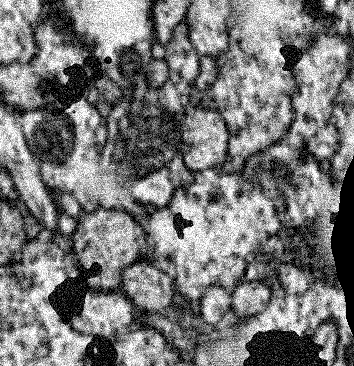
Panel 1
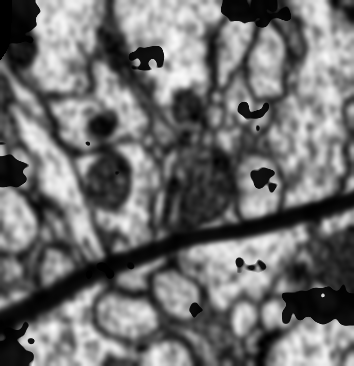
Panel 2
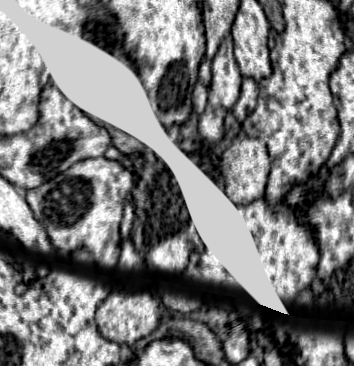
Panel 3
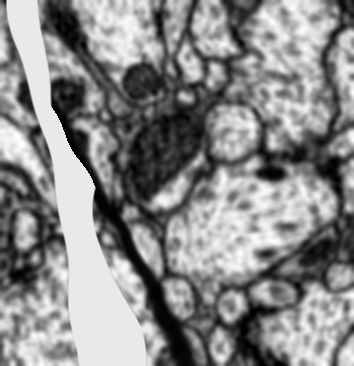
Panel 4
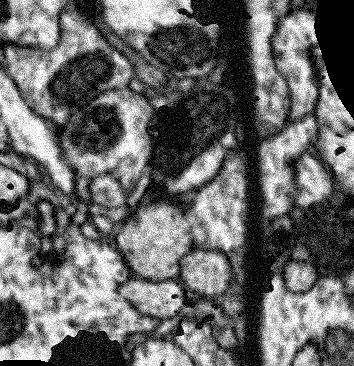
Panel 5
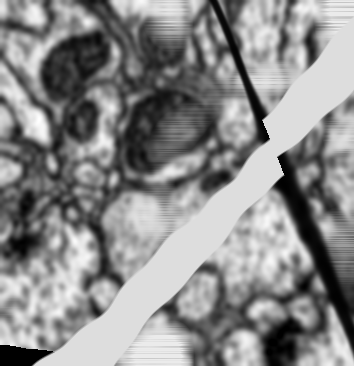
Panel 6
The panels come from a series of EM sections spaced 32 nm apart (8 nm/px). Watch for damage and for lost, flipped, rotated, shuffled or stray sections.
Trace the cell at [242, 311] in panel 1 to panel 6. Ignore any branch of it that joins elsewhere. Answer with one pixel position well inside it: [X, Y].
[305, 310]

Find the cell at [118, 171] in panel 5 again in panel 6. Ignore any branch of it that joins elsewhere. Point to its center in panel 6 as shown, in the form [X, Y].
[89, 133]

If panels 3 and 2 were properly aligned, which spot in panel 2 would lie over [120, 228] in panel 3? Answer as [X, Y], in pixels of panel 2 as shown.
[148, 222]

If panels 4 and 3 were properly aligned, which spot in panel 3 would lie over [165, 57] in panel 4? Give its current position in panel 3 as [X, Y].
[204, 56]

